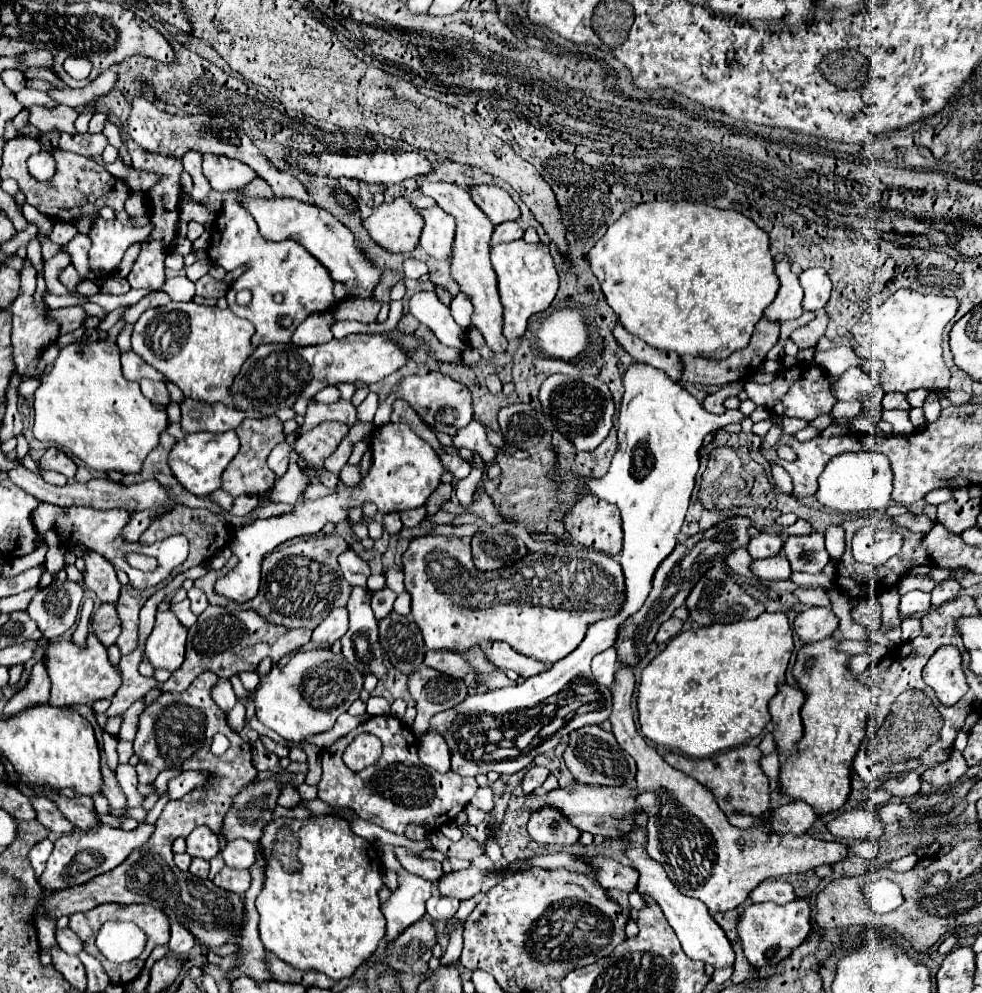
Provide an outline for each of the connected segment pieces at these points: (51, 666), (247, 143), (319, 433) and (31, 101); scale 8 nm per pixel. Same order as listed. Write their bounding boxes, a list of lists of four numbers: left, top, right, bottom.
[[46,631,122,705],[128,97,310,203],[294,421,348,469],[16,87,58,109]]

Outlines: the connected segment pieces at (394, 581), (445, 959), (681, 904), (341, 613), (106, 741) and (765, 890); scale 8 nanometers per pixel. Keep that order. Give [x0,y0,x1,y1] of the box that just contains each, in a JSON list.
[[384,569,404,593],[440,923,464,965],[628,825,734,969],[312,607,348,643],[103,732,118,771],[750,879,796,905]]

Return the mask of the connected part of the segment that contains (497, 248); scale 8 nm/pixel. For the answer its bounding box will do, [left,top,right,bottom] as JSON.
[490,239,558,341]

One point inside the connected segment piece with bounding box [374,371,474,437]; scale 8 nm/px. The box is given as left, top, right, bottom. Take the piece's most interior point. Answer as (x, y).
(446, 405)

